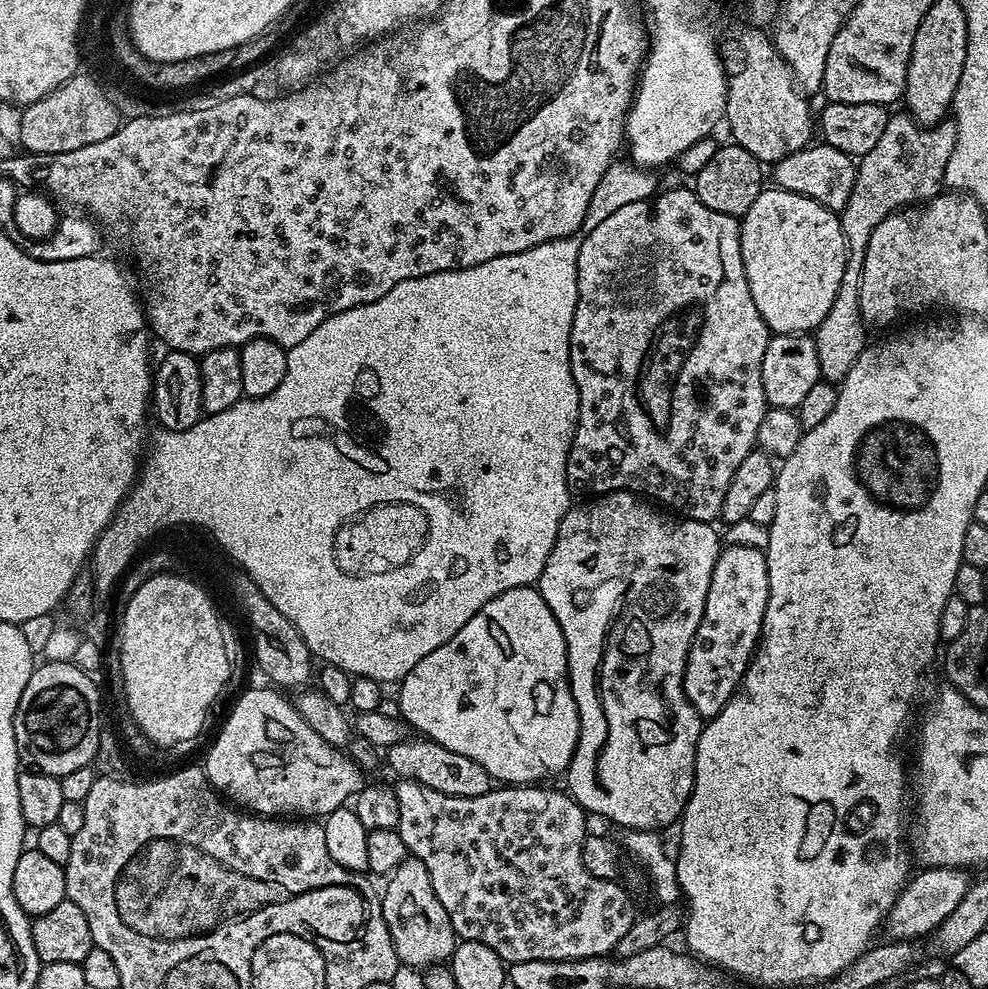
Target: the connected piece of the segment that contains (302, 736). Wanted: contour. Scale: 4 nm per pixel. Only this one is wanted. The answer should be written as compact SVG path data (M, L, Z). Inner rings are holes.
M275 687L244 690L224 720L202 767L208 783L233 805L265 818L323 818L345 807L362 787L360 767L334 745L327 744L298 714L295 703Z

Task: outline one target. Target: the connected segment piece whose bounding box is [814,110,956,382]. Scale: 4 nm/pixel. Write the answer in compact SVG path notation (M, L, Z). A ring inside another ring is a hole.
M900 110L897 116L896 113L889 115L886 130L882 130L882 138L878 138L874 150L870 150L870 154L859 157L854 190L850 190L850 202L846 202L843 212L839 213L840 228L844 232L844 243L848 246L846 270L842 274L842 282L838 286L834 306L830 306L830 314L826 314L826 318L822 318L820 325L814 329L814 339L818 350L818 366L823 379L829 382L844 380L850 366L854 366L858 354L866 346L866 339L864 340L866 325L860 318L858 294L860 293L860 271L864 265L864 255L866 254L866 246L870 242L870 234L874 234L878 222L882 222L893 212L919 205L925 200L933 200L935 196L940 195L945 187L944 167L946 162L950 162L950 154L955 145L955 119L945 118L931 126L925 126L909 116L907 111Z

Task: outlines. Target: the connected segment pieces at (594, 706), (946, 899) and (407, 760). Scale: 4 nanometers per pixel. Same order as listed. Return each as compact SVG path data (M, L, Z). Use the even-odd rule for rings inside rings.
M605 492L585 500L588 500L585 504L573 503L562 518L556 541L550 550L550 558L546 558L546 566L538 581L542 598L550 606L568 647L568 679L572 681L572 693L580 715L580 737L566 773L567 791L585 813L605 816L606 819L621 824L621 829L664 830L667 824L675 825L679 821L694 786L696 747L702 717L684 693L684 671L694 634L702 622L702 610L706 610L706 594L710 590L710 578L714 576L716 559L722 551L722 536L712 529L713 525L709 521L685 520L679 515L669 514L634 492ZM580 632L608 632L604 636L604 649L601 652L580 652Z
M924 868L923 870L920 870L920 873L913 875L911 879L909 879L908 883L905 884L904 889L900 891L900 894L898 898L896 899L896 902L894 906L892 907L892 911L889 912L887 920L884 921L882 928L883 931L888 931L888 934L886 934L888 940L910 940L913 942L919 941L919 936L928 936L933 933L935 933L939 928L942 926L942 922L946 922L946 918L950 918L950 914L954 914L954 910L958 910L958 902L962 902L962 898L966 894L968 890L968 885L970 883L970 877L969 873L967 871L958 869L958 868Z
M412 738L398 742L386 750L386 764L392 767L392 772L400 780L416 780L422 786L430 786L430 790L438 790L438 794L450 794L454 798L478 798L482 794L492 791L494 781L490 774L486 774L483 766L478 762L466 758L466 754L454 754L454 750L446 750L446 746L438 746L429 738Z

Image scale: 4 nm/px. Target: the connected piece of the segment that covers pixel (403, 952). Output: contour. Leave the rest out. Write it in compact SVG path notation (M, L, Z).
M409 858L391 872L388 882L382 888L380 905L401 965L405 969L427 970L451 961L458 937L446 914L446 906L442 906L442 902L438 902L438 894L434 894L430 870L426 870L420 860Z

